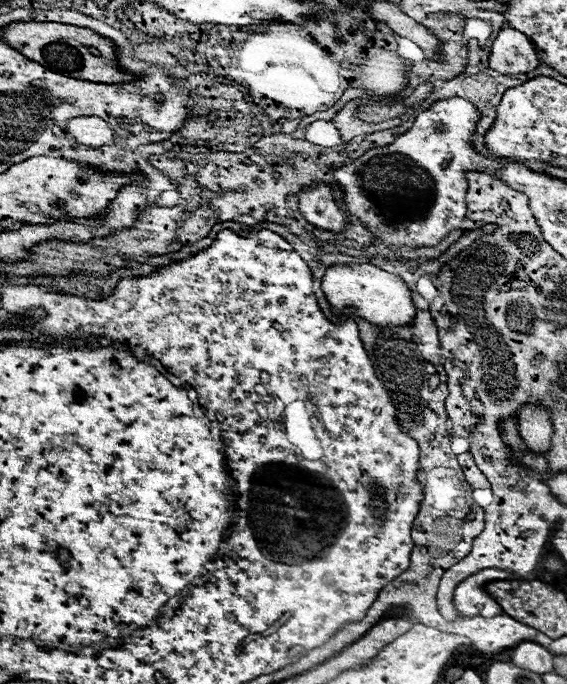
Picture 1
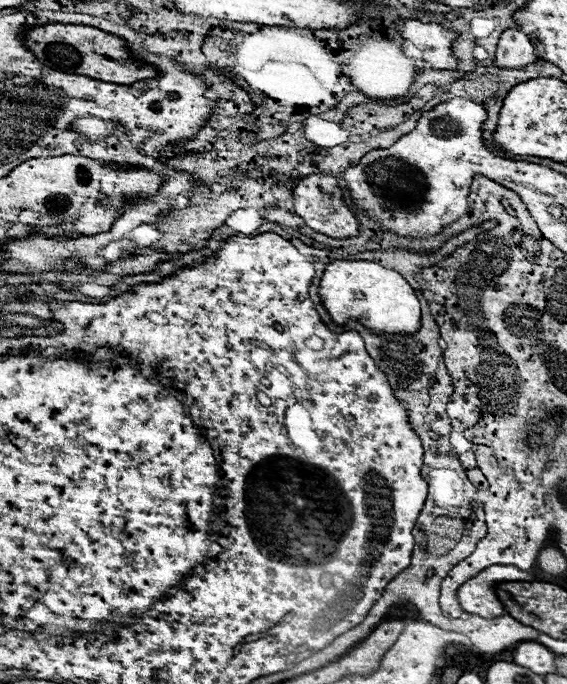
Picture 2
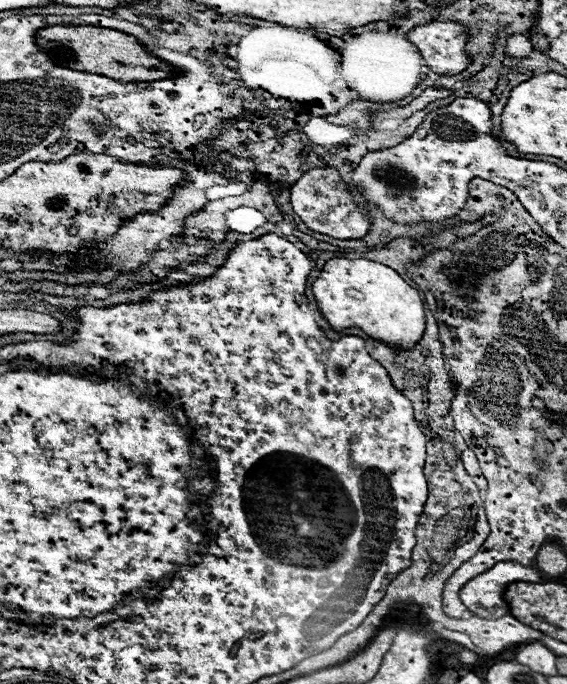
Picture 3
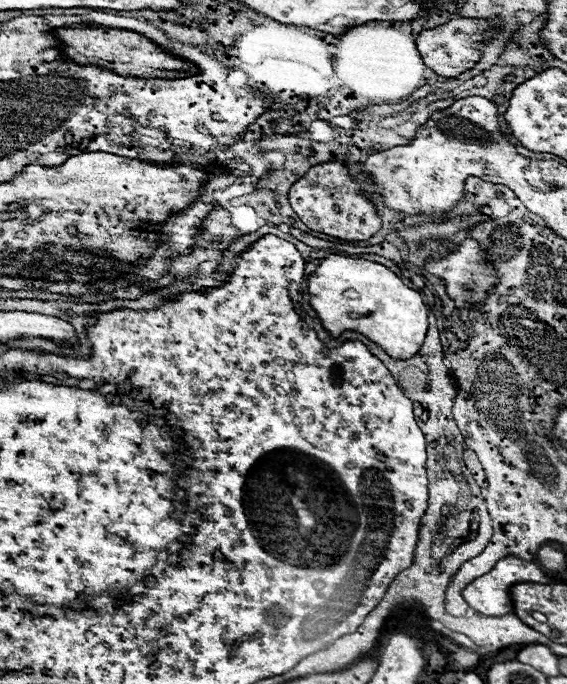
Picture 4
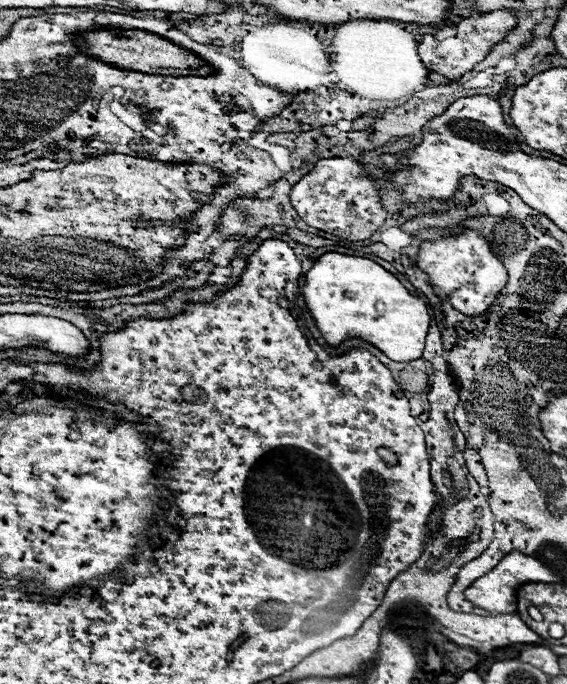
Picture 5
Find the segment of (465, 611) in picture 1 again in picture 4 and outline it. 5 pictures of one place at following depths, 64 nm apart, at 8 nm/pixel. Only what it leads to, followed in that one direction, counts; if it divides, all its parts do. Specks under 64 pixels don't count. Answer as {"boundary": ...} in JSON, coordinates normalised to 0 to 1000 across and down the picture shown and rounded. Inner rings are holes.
{"boundary":[[[910,813],[885,816],[861,839],[836,845],[818,863],[815,871],[829,889],[854,901],[889,901],[907,892],[899,877],[899,857],[914,851],[966,851],[959,833],[945,822],[928,822]],[[896,827],[938,827],[938,833],[910,833]]]}

